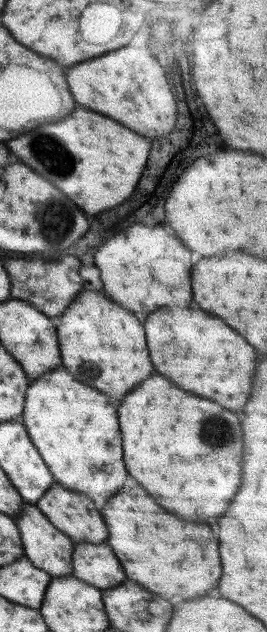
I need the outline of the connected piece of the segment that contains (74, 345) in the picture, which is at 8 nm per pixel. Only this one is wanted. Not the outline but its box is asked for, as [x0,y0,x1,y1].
[55,291,152,401]

